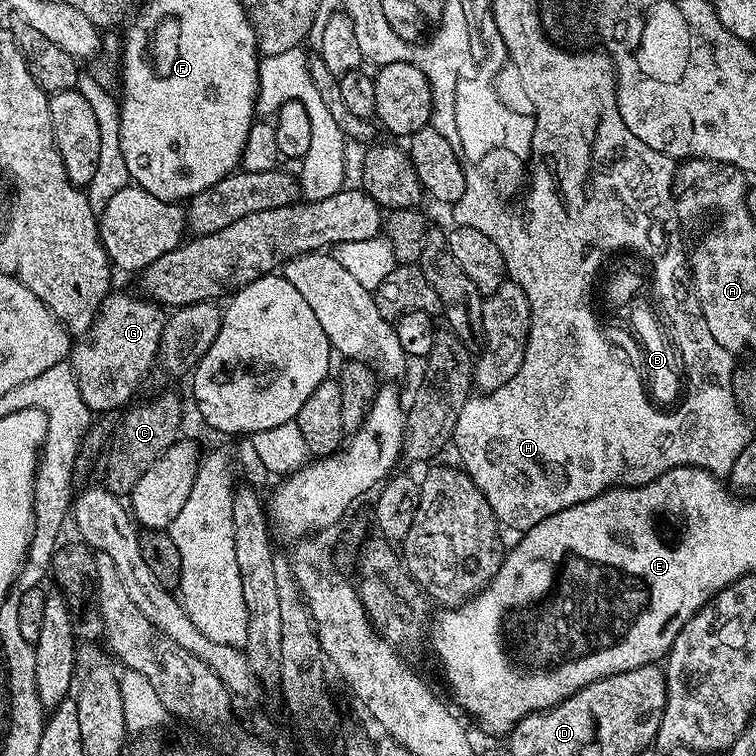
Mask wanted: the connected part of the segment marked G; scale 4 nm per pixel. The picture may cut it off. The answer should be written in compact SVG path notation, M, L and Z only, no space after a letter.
M109 291L91 328L71 345L70 363L82 402L93 414L123 409L158 360L166 312L143 295Z

